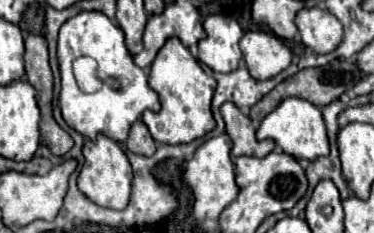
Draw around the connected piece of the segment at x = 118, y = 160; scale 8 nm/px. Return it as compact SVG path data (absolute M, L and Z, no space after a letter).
M98 136L94 142L84 142L84 166L78 174L78 188L82 194L86 194L94 204L100 204L102 208L124 208L130 200L132 192L132 166L126 158L126 154L120 150L120 146L110 140L108 136Z

